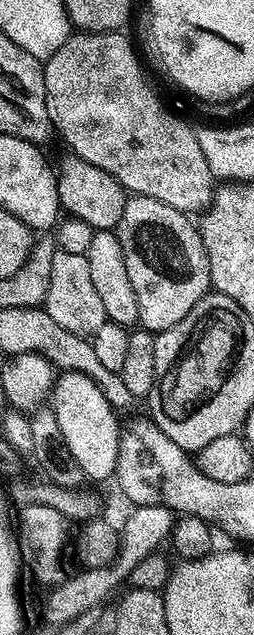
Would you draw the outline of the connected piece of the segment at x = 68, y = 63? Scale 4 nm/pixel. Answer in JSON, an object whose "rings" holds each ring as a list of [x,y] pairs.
{"rings":[[[75,31],[56,54],[52,54],[45,60],[42,73],[44,74],[44,86],[46,87],[46,101],[48,102],[48,114],[53,129],[62,134],[66,139],[66,144],[70,147],[73,155],[80,157],[86,162],[92,162],[100,170],[112,174],[119,184],[126,189],[127,193],[136,196],[147,196],[156,198],[168,206],[187,214],[198,214],[205,209],[213,199],[216,191],[216,178],[208,166],[208,158],[204,158],[204,150],[200,150],[197,131],[189,128],[180,117],[174,112],[169,112],[164,105],[158,101],[158,96],[146,85],[146,76],[142,73],[142,64],[138,61],[138,56],[134,53],[134,48],[130,45],[130,40],[121,31],[117,32],[79,32]]]}

